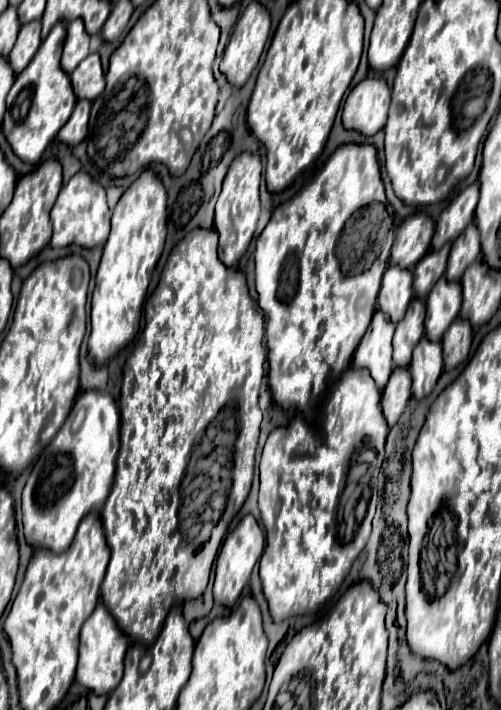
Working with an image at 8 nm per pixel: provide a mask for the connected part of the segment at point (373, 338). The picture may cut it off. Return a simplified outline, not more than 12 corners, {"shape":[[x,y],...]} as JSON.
{"shape":[[377,310],[353,354],[353,366],[367,368],[385,388],[395,324]]}

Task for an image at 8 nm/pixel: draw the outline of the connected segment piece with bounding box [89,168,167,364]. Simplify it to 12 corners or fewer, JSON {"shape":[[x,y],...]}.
{"shape":[[147,168],[123,192],[91,298],[89,356],[105,364],[141,324],[167,236]]}

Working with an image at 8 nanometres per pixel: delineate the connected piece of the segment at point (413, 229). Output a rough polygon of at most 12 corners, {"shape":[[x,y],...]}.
{"shape":[[423,212],[395,232],[391,262],[413,268],[429,250],[433,220]]}

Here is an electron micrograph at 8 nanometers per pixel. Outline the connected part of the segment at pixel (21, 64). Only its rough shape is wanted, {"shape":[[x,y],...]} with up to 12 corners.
{"shape":[[41,20],[23,24],[9,54],[19,74],[41,44]]}

